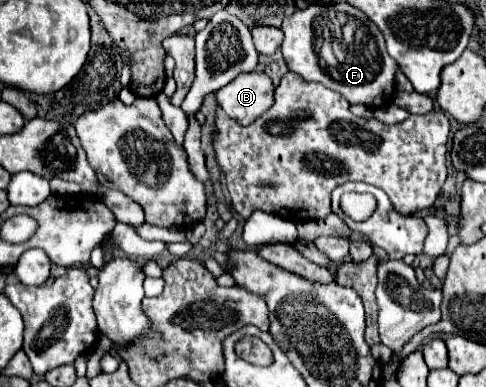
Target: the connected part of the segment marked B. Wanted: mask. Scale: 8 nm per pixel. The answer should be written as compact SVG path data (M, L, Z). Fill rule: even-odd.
M257 71L241 73L217 91L217 103L239 125L249 125L275 103L273 91L275 87L269 75Z

